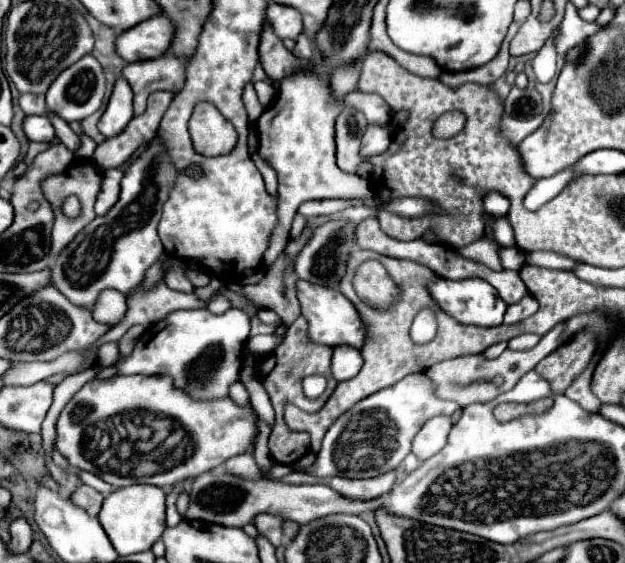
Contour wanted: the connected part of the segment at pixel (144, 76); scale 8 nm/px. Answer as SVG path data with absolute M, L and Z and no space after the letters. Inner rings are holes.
M173 53L165 55L165 59L127 65L123 77L135 93L135 115L145 111L145 101L153 91L181 91L185 85L185 65L187 63L181 63L181 59L177 59Z

